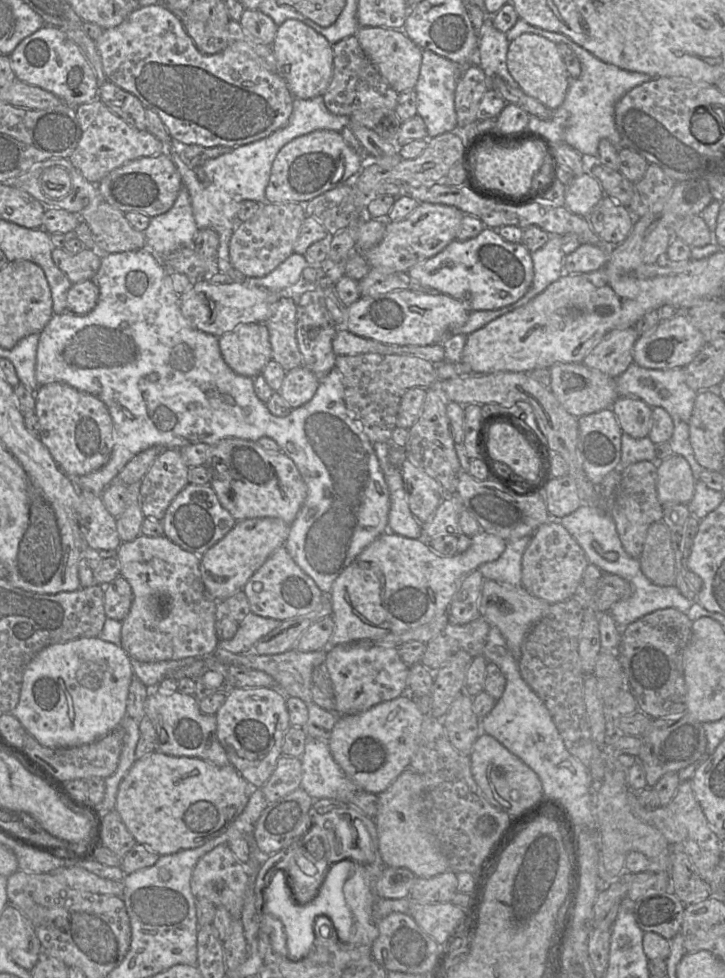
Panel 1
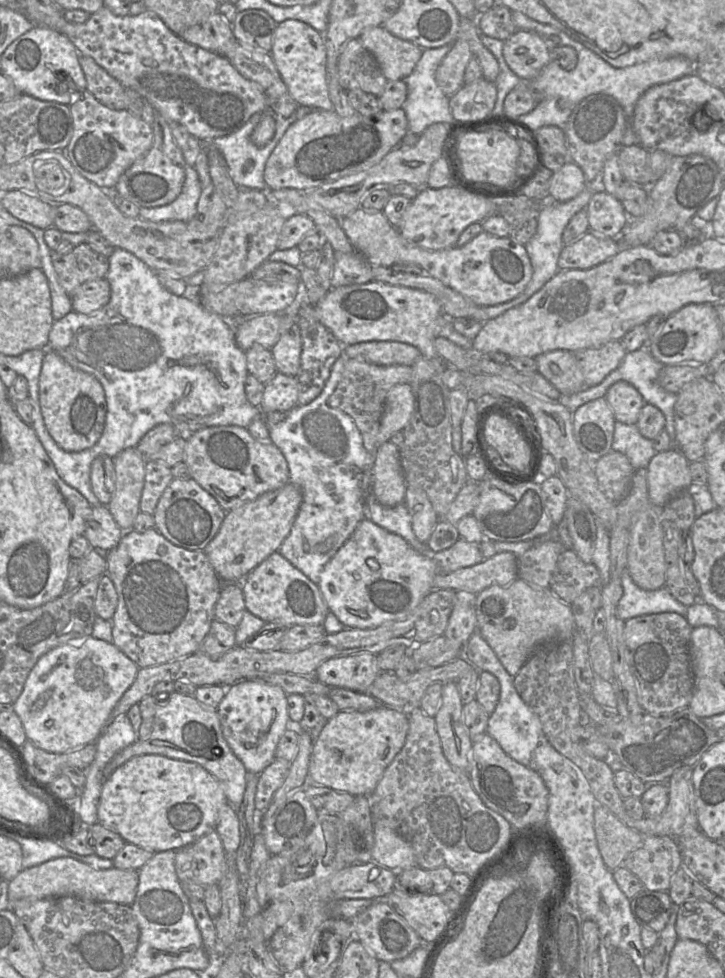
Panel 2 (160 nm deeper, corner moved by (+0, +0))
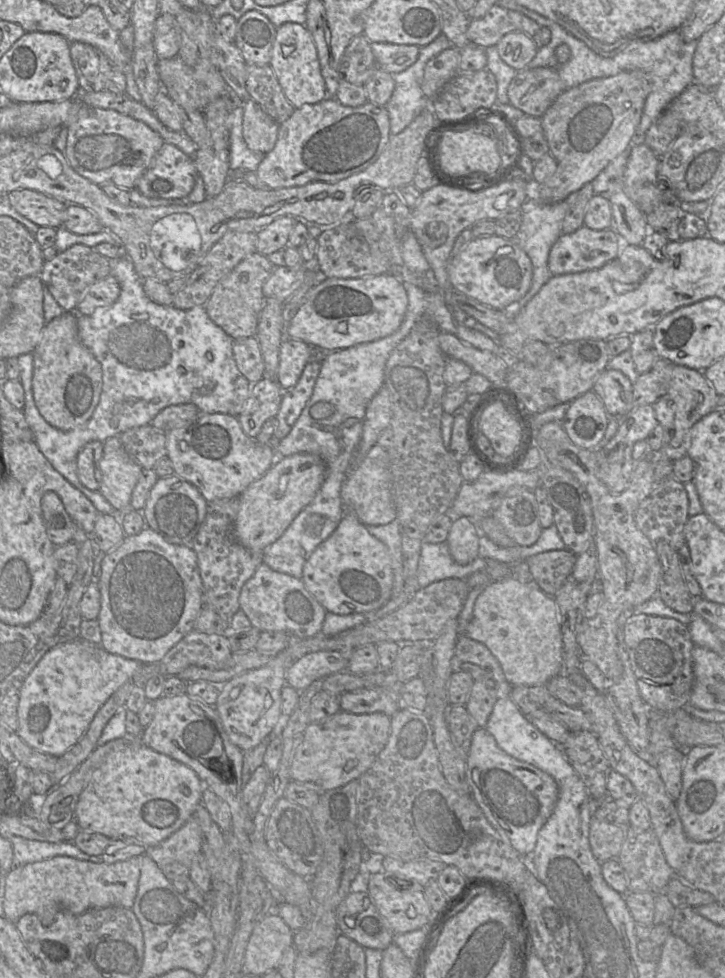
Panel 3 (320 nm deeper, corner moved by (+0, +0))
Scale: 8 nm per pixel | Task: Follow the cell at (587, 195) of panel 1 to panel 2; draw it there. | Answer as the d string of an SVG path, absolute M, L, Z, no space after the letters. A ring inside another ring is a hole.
M567 161L560 170L553 173L550 180L549 194L551 199L557 202L567 202L587 187L580 167L571 161Z

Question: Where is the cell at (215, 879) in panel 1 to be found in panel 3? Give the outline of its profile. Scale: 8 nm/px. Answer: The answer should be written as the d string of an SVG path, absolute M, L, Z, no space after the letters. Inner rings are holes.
M191 817L181 828L156 845L146 847L145 855L160 867L178 862L188 868L196 854L201 852L200 827Z

